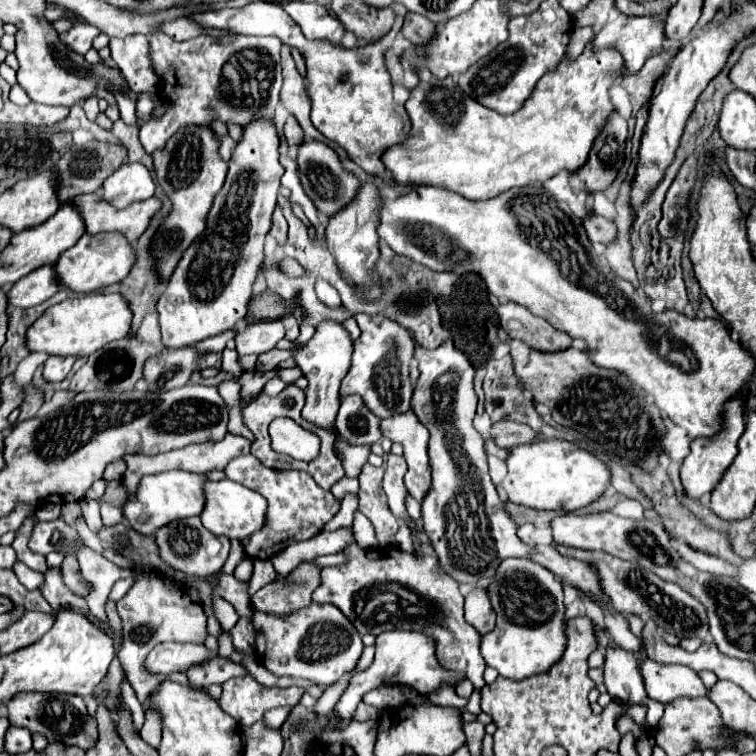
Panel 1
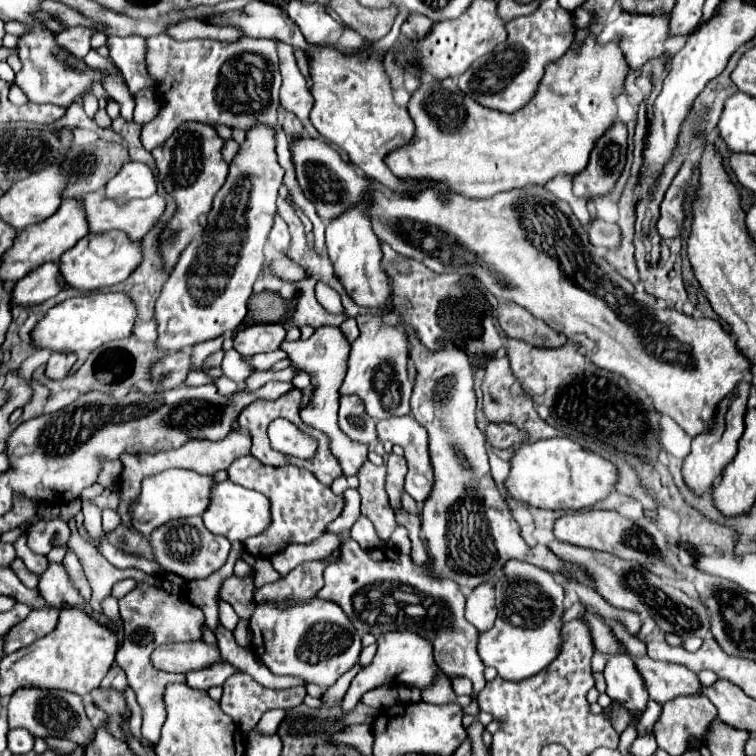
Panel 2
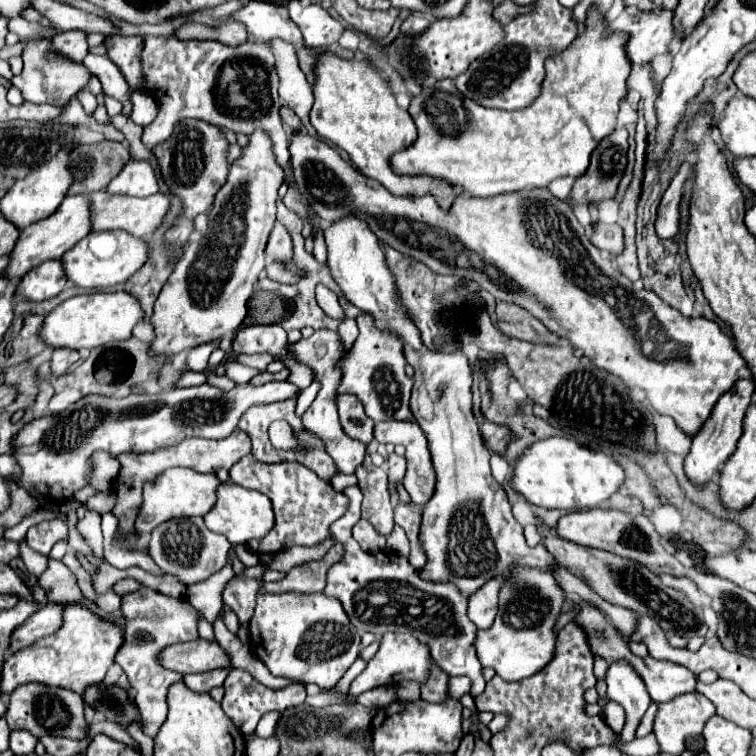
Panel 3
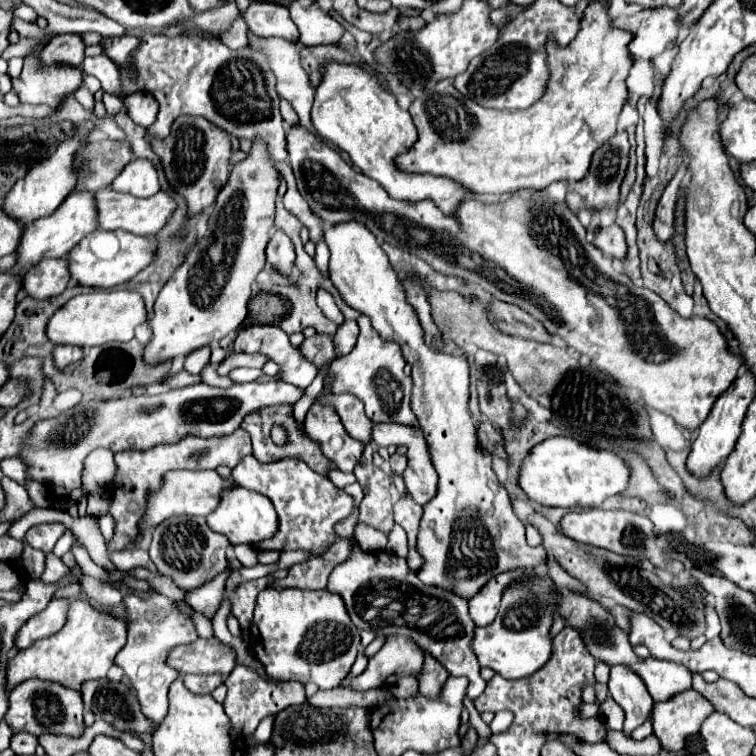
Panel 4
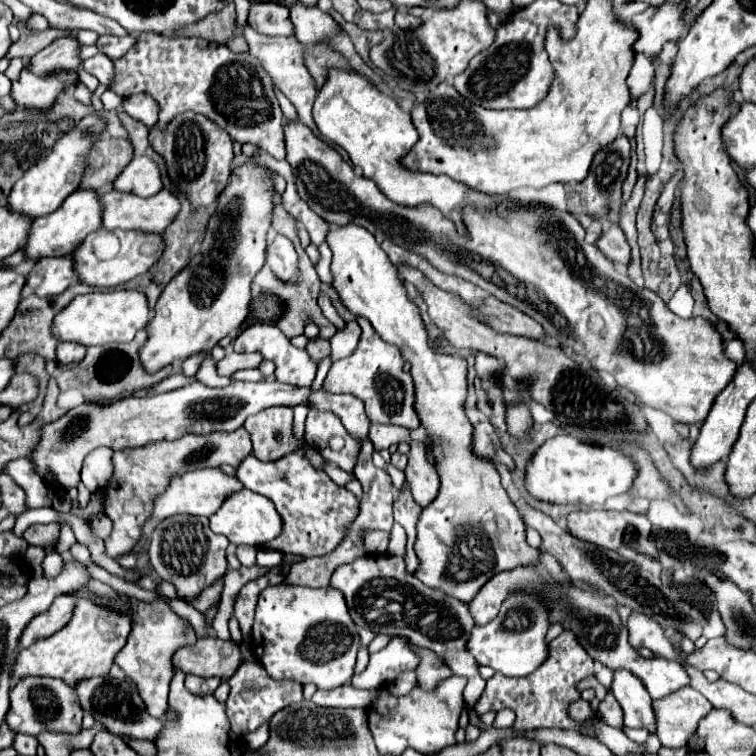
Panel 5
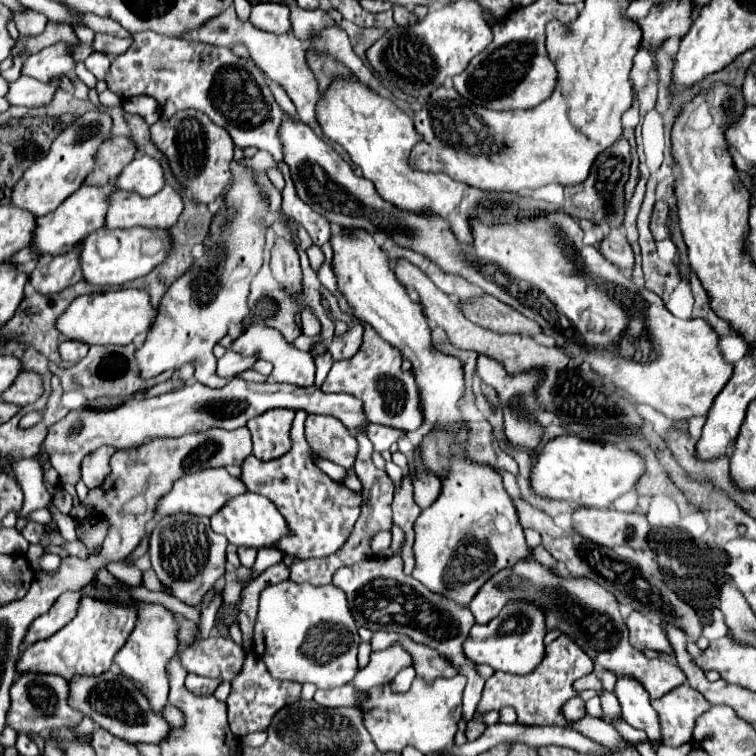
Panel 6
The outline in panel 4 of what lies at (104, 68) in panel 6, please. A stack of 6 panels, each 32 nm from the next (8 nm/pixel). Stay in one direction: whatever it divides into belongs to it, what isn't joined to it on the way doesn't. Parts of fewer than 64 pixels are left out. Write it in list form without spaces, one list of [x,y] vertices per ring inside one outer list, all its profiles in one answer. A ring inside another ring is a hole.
[[[106,54],[84,58],[82,68],[84,68],[86,74],[92,74],[92,76],[96,76],[96,78],[100,80],[104,92],[114,94],[114,96],[118,96],[120,100],[126,98],[126,96],[122,96],[122,78],[120,78],[120,70],[118,70],[118,66],[116,66]]]

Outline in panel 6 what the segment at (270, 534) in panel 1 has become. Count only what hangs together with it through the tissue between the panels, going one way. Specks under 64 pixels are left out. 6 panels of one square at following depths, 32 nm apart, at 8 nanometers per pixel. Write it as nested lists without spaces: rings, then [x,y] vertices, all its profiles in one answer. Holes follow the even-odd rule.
[[[302,408],[296,410],[296,418],[294,418],[294,424],[292,424],[294,448],[288,454],[284,454],[276,460],[270,460],[270,462],[262,462],[256,456],[248,456],[242,464],[240,480],[246,484],[246,488],[250,492],[270,498],[276,504],[276,508],[280,510],[280,514],[286,518],[288,536],[278,540],[278,550],[282,550],[284,554],[292,554],[296,558],[322,558],[322,556],[330,556],[332,552],[336,552],[346,542],[354,522],[360,516],[360,504],[348,504],[346,498],[344,498],[344,492],[352,492],[352,490],[348,490],[344,484],[332,482],[318,466],[312,464],[312,458],[310,458],[312,450],[310,450],[310,446],[304,438],[304,420],[306,420],[306,416],[308,414],[302,412]]]

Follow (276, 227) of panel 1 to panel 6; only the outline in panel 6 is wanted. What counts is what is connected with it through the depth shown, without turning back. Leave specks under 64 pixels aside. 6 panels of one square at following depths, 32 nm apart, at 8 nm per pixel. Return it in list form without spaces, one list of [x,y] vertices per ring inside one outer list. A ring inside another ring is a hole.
[[[276,238],[272,250],[270,250],[270,270],[274,274],[274,278],[284,286],[284,288],[296,288],[296,292],[300,290],[300,280],[302,280],[302,272],[300,272],[300,262],[298,262],[298,254],[292,242],[284,240],[284,238]]]

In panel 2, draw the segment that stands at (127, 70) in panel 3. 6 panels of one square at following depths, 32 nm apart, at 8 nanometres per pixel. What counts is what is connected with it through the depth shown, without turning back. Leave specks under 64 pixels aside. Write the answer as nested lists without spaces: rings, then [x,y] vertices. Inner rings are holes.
[[[110,36],[108,38],[110,58],[122,72],[132,94],[142,90],[154,90],[150,72],[146,72],[146,38],[144,36]]]

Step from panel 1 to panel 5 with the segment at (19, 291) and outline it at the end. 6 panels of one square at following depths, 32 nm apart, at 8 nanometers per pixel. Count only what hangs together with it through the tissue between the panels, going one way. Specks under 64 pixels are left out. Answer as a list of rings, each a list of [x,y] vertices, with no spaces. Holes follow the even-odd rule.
[[[42,258],[26,276],[26,286],[40,298],[56,296],[64,292],[70,282],[78,282],[72,272],[72,258]]]

